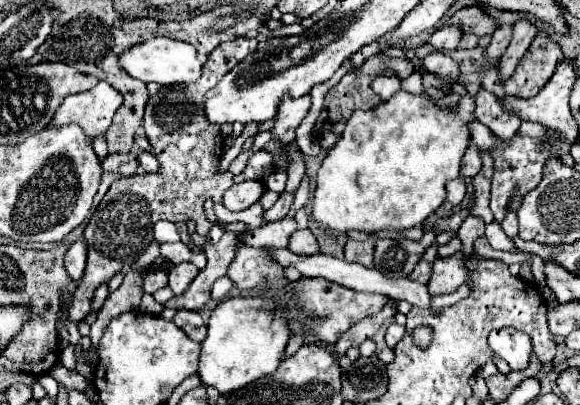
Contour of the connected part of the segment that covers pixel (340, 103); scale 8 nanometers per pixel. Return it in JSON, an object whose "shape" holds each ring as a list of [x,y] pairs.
{"shape":[[[377,53],[373,57],[369,57],[363,65],[363,69],[359,69],[357,73],[349,73],[345,75],[327,95],[325,95],[325,107],[323,107],[323,113],[321,117],[317,119],[315,123],[315,133],[323,133],[323,131],[333,131],[337,135],[343,133],[345,129],[345,123],[349,121],[351,113],[357,111],[357,109],[373,109],[379,105],[379,95],[373,93],[371,89],[371,81],[383,71],[383,69],[395,69],[399,73],[401,79],[409,77],[413,73],[413,63],[409,59],[395,59],[395,57],[387,57],[385,53]]]}

